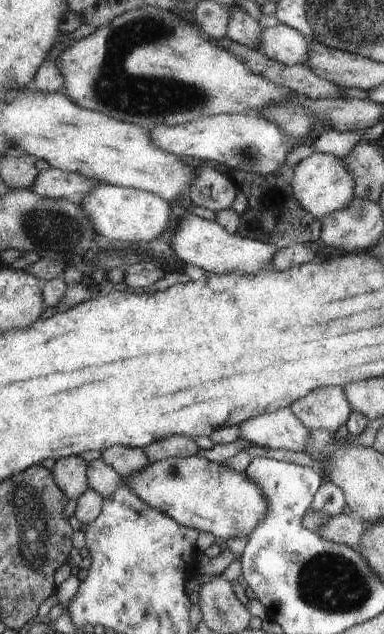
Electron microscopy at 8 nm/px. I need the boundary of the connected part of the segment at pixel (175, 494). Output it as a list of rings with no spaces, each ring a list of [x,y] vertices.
[[[197,455],[149,462],[143,470],[122,478],[122,484],[127,484],[143,502],[171,515],[183,526],[211,532],[224,541],[243,536],[249,538],[269,509],[263,490],[245,471],[237,472]]]

